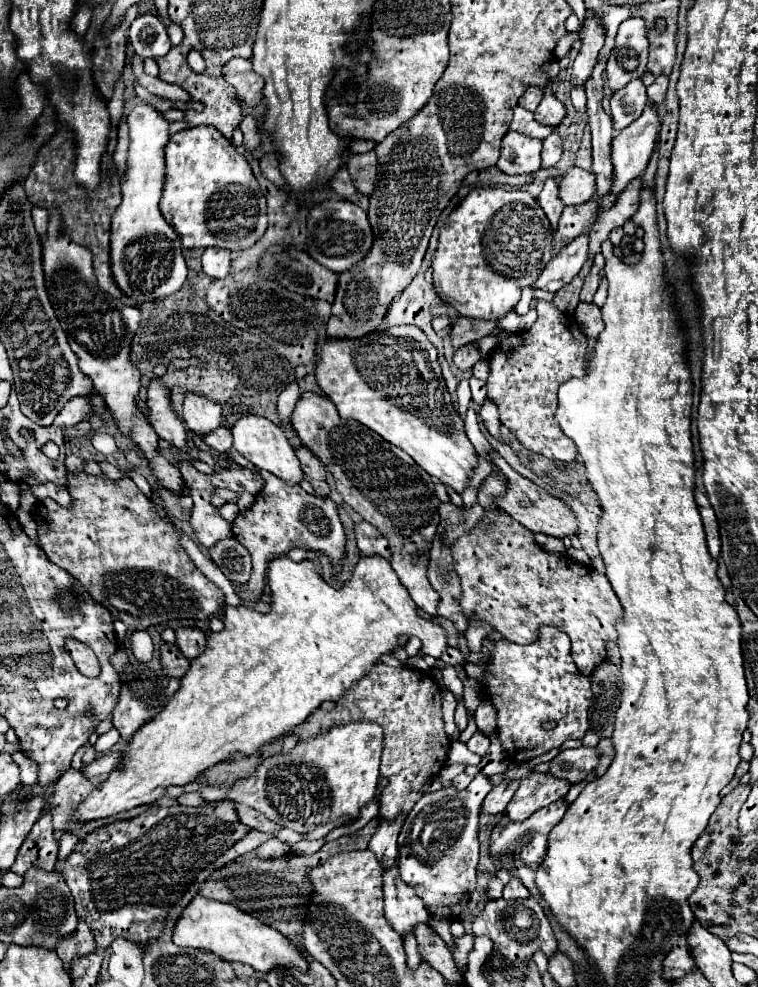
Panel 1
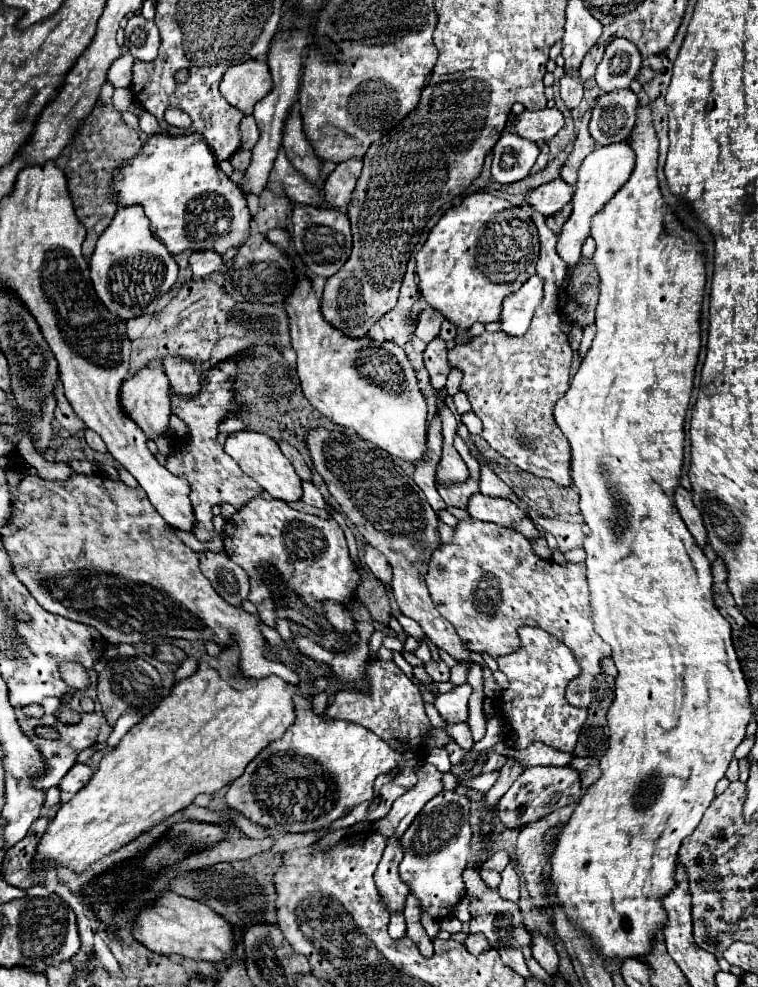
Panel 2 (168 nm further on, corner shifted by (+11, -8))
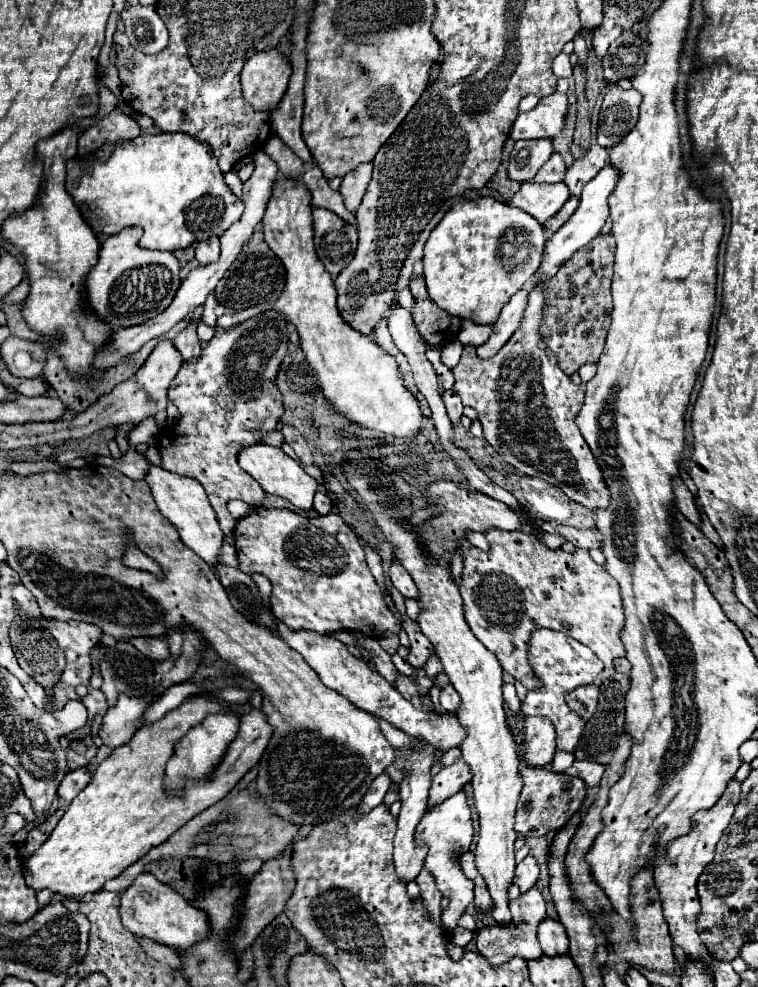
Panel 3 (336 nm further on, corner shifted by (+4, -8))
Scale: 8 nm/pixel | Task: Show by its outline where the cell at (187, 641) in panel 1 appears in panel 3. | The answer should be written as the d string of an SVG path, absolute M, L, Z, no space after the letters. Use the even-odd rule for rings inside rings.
M131 638L129 640L141 654L147 654L153 660L165 660L169 658L167 642L161 638Z

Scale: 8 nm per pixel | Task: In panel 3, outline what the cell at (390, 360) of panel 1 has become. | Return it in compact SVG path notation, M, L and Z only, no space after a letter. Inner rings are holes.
M279 178L261 220L265 242L281 258L287 280L275 308L287 316L301 336L301 348L309 366L319 376L325 398L339 414L363 428L379 430L395 438L413 438L421 428L417 398L405 388L393 356L385 354L371 338L353 330L337 310L337 290L331 274L319 262L313 246L311 192L301 180Z

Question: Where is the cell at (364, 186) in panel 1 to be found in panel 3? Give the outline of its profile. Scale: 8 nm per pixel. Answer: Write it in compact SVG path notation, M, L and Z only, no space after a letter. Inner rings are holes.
M363 164L363 166L357 166L353 172L349 172L343 178L339 192L345 198L345 208L349 212L355 212L359 208L361 198L365 194L365 188L371 180L371 170L373 170L373 164Z

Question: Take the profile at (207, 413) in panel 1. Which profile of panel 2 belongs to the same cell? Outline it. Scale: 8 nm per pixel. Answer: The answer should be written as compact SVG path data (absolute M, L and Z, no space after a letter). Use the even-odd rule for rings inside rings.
M166 358L164 372L170 380L170 390L176 396L190 396L190 398L198 396L200 378L190 360L184 362L184 358Z

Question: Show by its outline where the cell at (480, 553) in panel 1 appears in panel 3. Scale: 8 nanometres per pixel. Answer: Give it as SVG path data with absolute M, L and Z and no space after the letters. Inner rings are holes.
M489 530L485 536L491 548L483 552L473 546L467 550L463 562L459 592L463 596L467 624L485 648L499 658L503 670L527 690L539 686L529 660L523 658L523 642L529 642L531 630L551 628L587 644L603 660L605 668L595 682L567 694L567 706L587 722L597 708L601 682L615 672L613 660L625 656L621 642L625 616L619 584L587 550L577 550L575 554L551 550L543 542L537 542L535 536L519 530Z

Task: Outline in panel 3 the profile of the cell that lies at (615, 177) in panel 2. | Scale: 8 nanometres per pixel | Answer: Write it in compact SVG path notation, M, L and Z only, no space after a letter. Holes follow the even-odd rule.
M605 166L591 182L585 184L583 194L581 194L581 204L579 204L579 208L575 210L575 214L563 224L563 228L559 228L555 234L551 234L549 240L545 242L543 262L541 262L539 270L535 272L535 276L529 280L529 284L527 284L529 288L531 288L531 286L537 286L539 282L549 282L549 280L557 274L557 270L559 270L579 248L583 248L585 244L589 244L589 242L601 232L601 228L603 228L603 224L605 224L605 220L607 220L607 216L609 216L607 198L609 198L609 194L613 192L617 180L619 180L617 170L615 170L613 166Z

